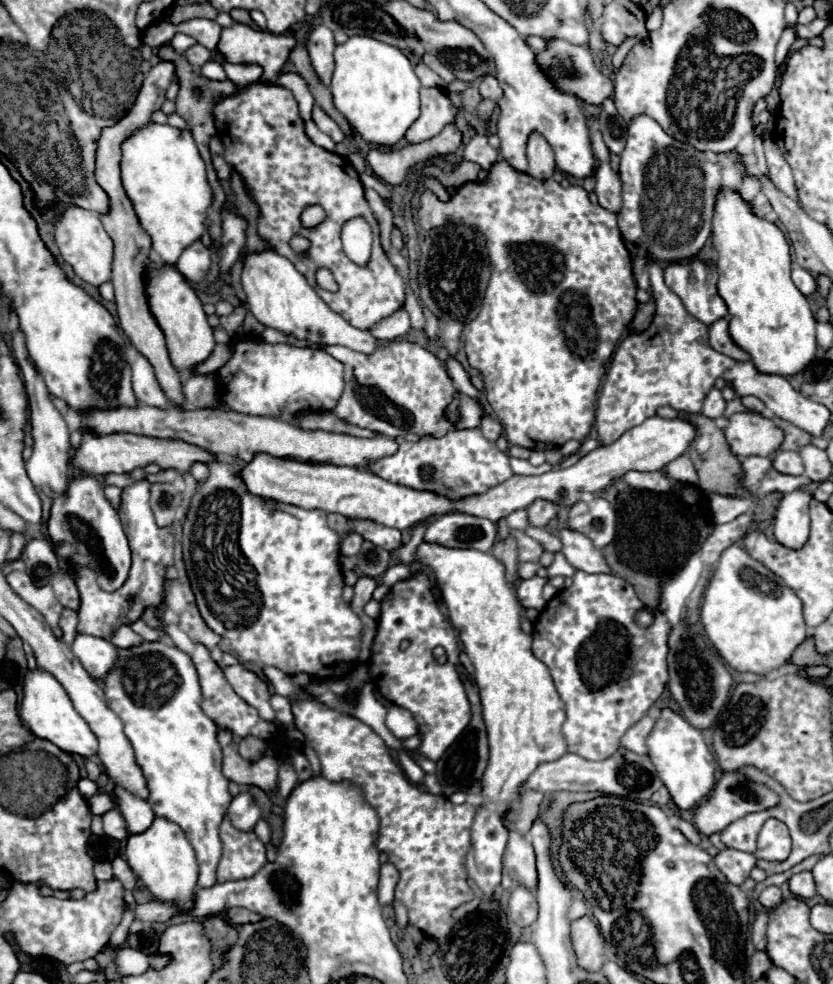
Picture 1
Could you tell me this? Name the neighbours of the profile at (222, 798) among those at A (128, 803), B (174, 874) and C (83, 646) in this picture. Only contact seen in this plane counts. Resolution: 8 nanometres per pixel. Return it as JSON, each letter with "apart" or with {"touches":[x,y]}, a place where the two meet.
{"A":{"touches":[151,809]},"B":{"touches":[187,841]},"C":{"touches":[111,666]}}

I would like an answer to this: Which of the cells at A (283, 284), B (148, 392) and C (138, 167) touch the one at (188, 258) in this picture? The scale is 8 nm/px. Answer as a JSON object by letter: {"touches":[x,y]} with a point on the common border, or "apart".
{"A":"apart","B":"apart","C":{"touches":[184,249]}}

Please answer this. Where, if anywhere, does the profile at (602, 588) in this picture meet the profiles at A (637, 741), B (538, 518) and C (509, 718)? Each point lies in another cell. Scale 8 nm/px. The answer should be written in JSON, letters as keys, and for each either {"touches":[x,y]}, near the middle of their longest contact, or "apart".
{"A":{"touches":[631,726]},"B":"apart","C":{"touches":[555,689]}}

